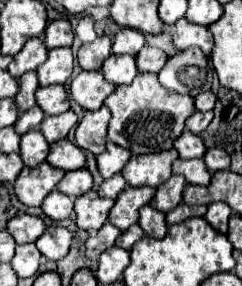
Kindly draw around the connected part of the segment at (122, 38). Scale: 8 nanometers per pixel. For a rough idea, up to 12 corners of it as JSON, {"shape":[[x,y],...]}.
{"shape":[[135,29],[115,35],[113,53],[137,55],[145,39]]}

